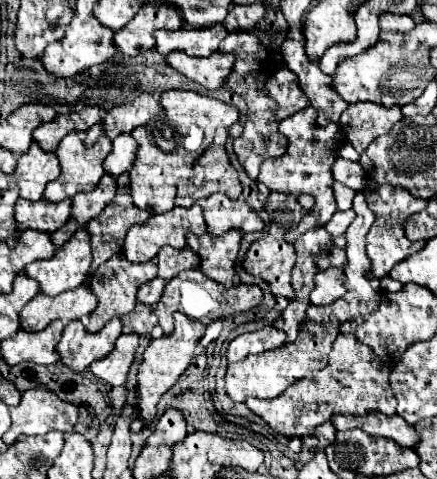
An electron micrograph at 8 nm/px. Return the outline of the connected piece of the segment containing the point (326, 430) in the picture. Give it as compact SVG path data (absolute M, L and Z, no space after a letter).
M327 421L327 423L323 423L323 425L319 425L319 427L315 429L315 439L323 439L325 443L333 443L335 431L337 431L337 429Z

